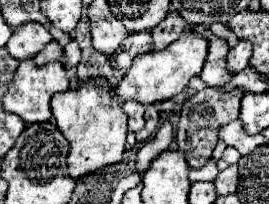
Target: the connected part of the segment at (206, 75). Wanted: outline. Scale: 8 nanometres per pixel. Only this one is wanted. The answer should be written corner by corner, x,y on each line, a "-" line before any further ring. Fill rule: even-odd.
193,26
193,30
199,32
203,38
207,36
207,40
209,40
209,54
207,54
207,60
205,60
205,66
199,74
199,78
211,88
225,86
233,78
233,74
227,72
227,52
229,52
227,42
217,38
215,34
211,34
211,30
207,26

